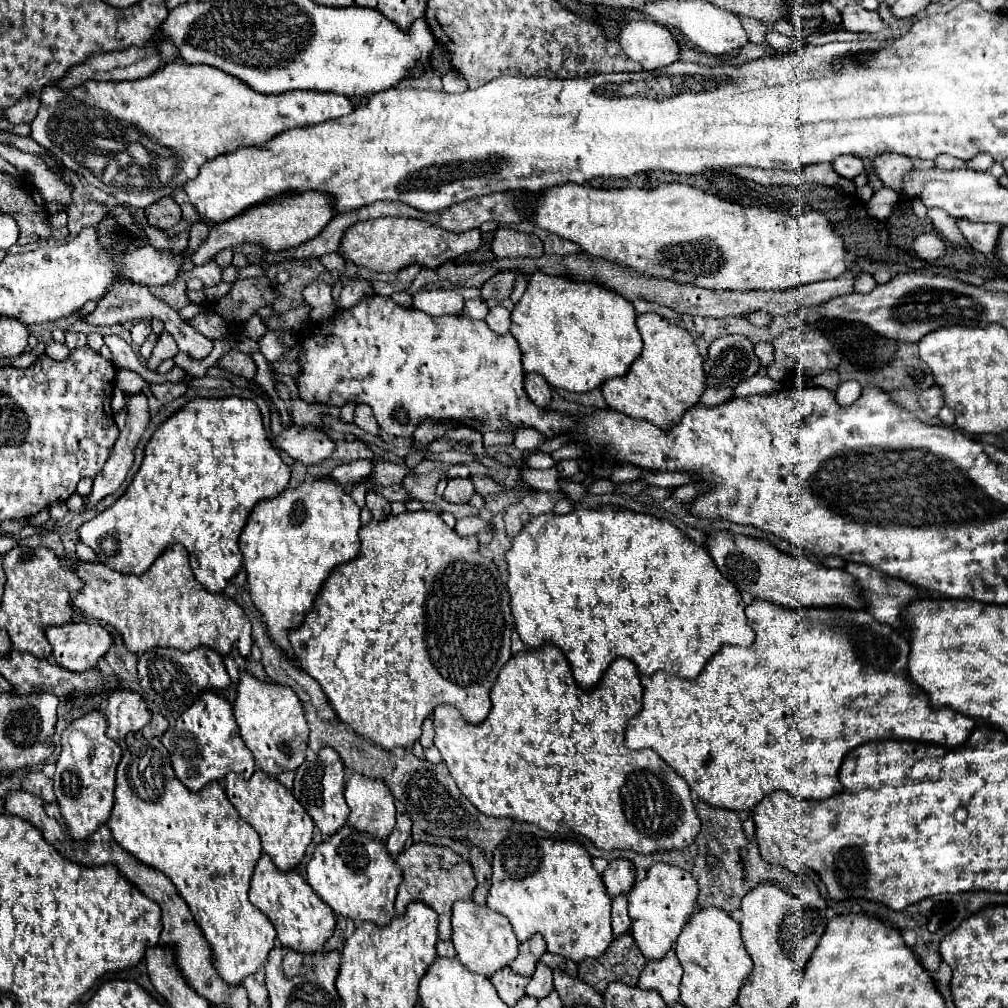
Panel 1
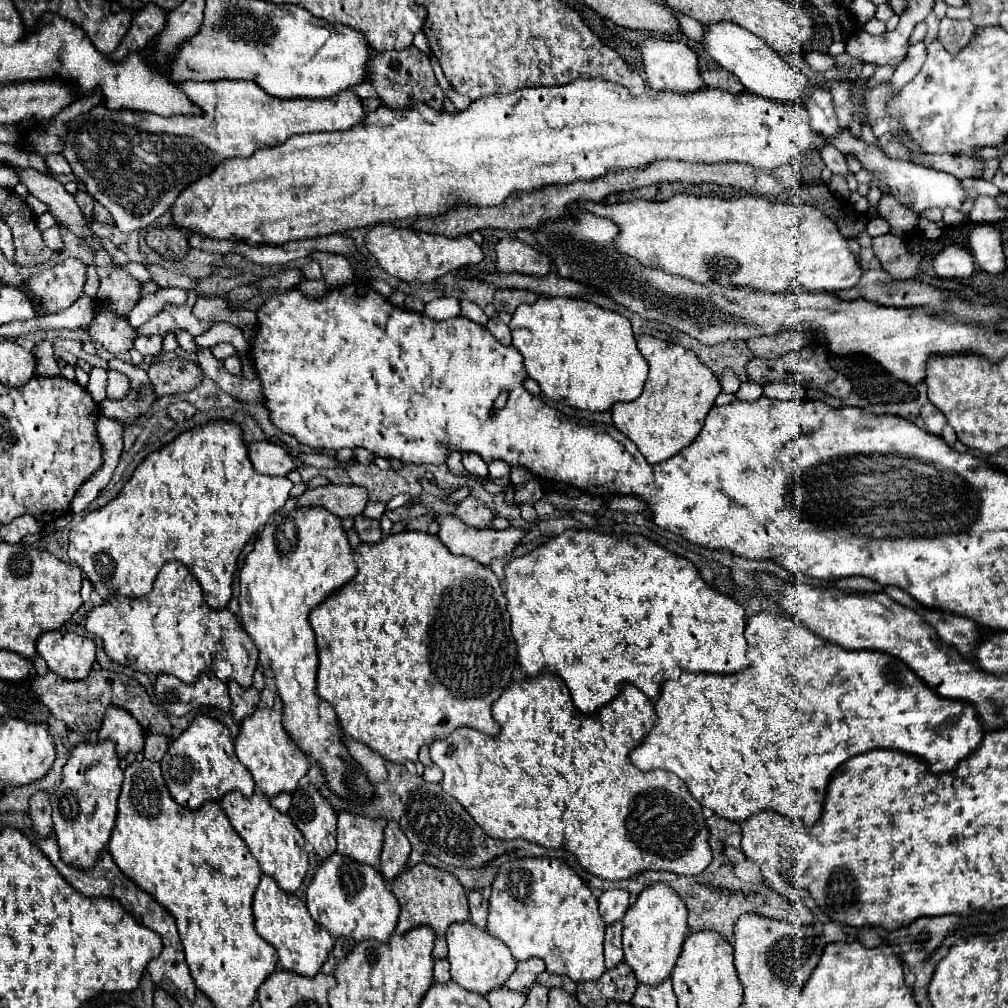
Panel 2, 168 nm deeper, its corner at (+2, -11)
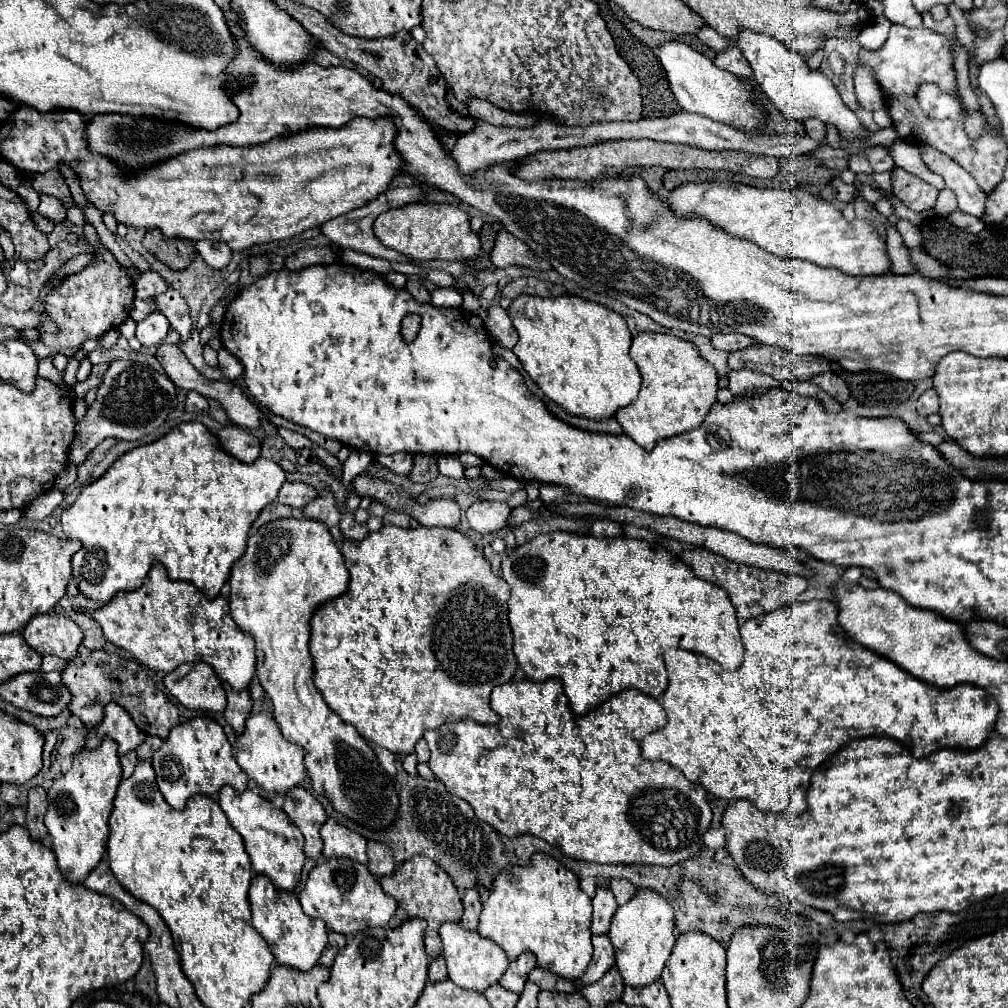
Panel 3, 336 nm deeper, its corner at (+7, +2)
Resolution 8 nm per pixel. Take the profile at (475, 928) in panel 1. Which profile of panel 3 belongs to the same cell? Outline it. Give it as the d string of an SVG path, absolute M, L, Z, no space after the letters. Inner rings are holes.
M458 922L442 924L440 938L444 944L442 956L448 966L448 978L464 990L484 992L488 986L496 984L502 978L502 974L506 972L506 968L510 964L508 958L504 956L504 950L496 948L496 944L492 944L492 940L484 940L482 936L478 936L478 932L464 930Z

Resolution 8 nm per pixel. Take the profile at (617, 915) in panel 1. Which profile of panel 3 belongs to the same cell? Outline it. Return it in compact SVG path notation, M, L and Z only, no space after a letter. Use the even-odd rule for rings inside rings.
M606 934L592 936L592 946L594 946L592 960L590 960L586 972L576 980L578 990L584 988L584 984L594 984L614 966L614 948L612 948L610 938Z

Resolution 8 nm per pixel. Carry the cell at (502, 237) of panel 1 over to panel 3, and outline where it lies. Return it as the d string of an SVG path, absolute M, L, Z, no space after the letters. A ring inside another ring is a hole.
M502 230L498 234L496 244L490 252L490 260L494 262L496 268L508 268L508 266L516 266L516 264L532 268L532 270L550 270L552 268L548 262L534 256L522 240L518 240L516 236L512 236L506 230Z

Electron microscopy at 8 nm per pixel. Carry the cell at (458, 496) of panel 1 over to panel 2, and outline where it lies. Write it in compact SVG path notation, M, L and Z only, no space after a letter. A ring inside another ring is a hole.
M467 497L467 499L459 501L455 505L455 513L453 515L457 519L461 519L463 523L471 525L471 527L491 527L491 519L493 519L491 509L487 509L475 497Z

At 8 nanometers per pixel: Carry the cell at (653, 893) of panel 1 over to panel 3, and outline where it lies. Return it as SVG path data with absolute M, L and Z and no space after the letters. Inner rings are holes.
M636 892L634 898L616 910L610 926L610 940L616 954L616 968L626 986L642 988L656 982L676 942L676 924L672 906L656 892Z

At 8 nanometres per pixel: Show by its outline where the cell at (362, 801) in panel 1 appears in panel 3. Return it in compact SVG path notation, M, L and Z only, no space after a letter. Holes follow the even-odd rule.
M326 820L320 834L322 834L322 840L324 840L322 856L326 860L330 860L330 858L350 858L350 860L356 860L360 864L368 862L366 840L360 834L348 830L346 826L340 826L334 820Z

